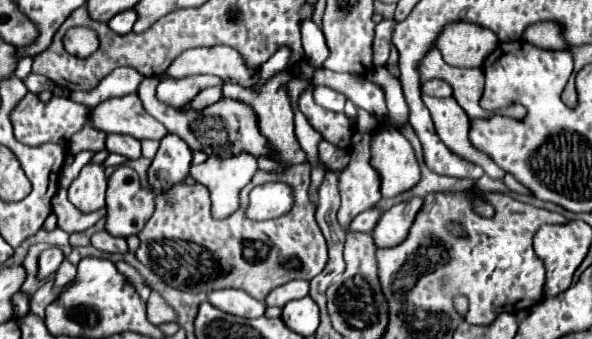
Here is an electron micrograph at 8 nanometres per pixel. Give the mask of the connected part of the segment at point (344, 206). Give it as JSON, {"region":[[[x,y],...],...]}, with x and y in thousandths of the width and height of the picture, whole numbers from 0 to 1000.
{"region":[[[598,395],[595,413],[595,460],[588,490],[571,513],[571,560],[574,560],[574,619],[571,661],[588,673],[588,661],[615,619],[635,608],[642,578],[642,525],[635,501],[625,490],[625,401]]]}

